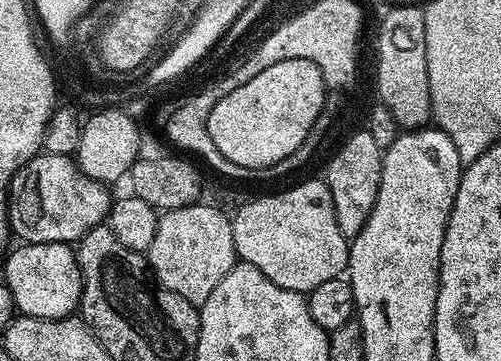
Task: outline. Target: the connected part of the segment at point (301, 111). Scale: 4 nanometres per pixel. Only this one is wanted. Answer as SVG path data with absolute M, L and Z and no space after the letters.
M287 58L287 62L267 66L267 70L255 74L255 78L238 82L227 98L219 98L219 102L215 102L215 110L211 110L209 115L207 130L211 134L211 142L215 142L215 150L219 150L227 162L253 169L273 167L298 150L315 118L320 116L326 97L327 85L319 66L307 58Z

